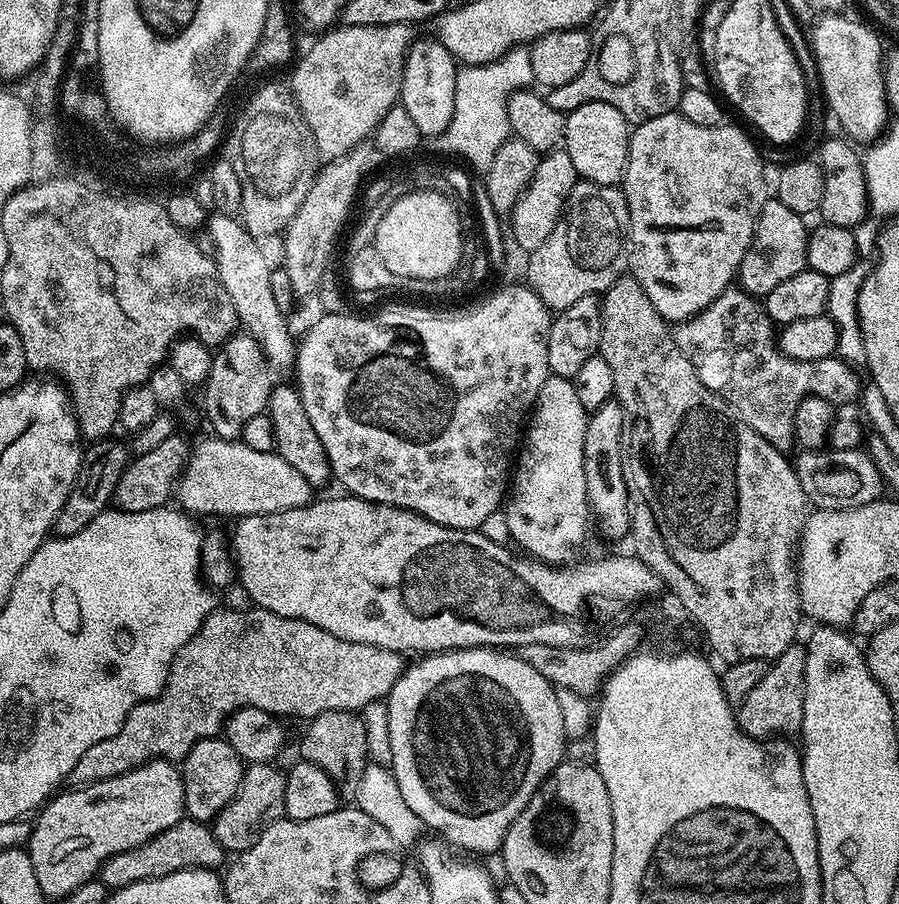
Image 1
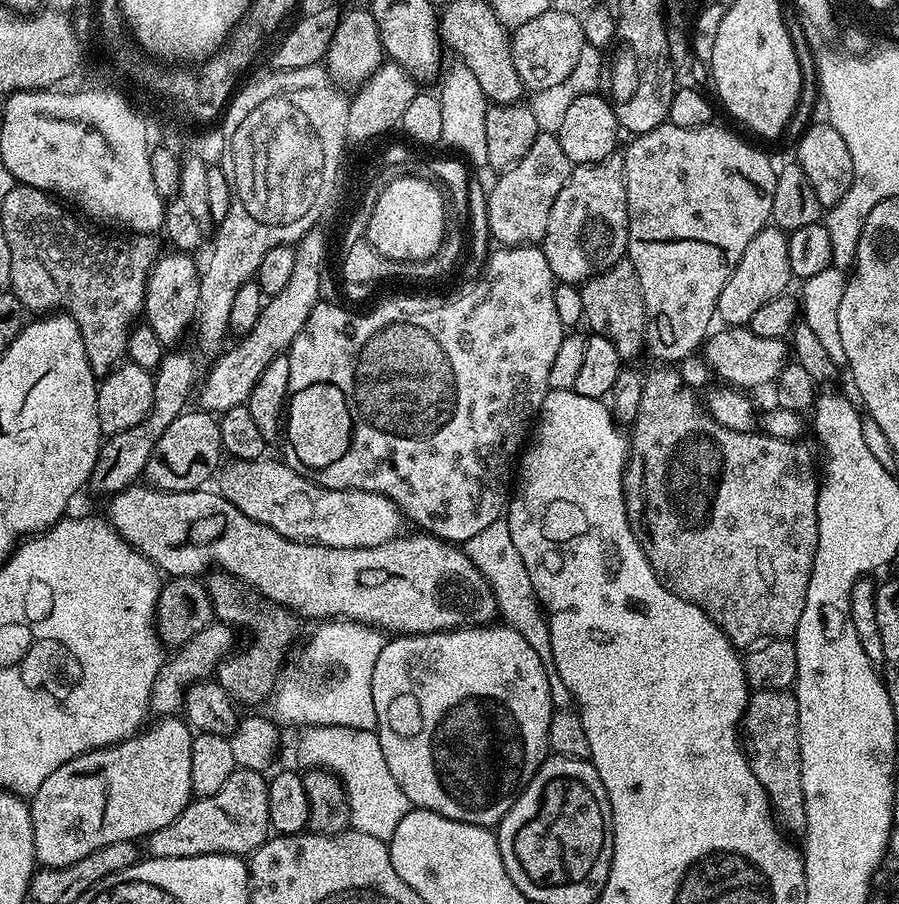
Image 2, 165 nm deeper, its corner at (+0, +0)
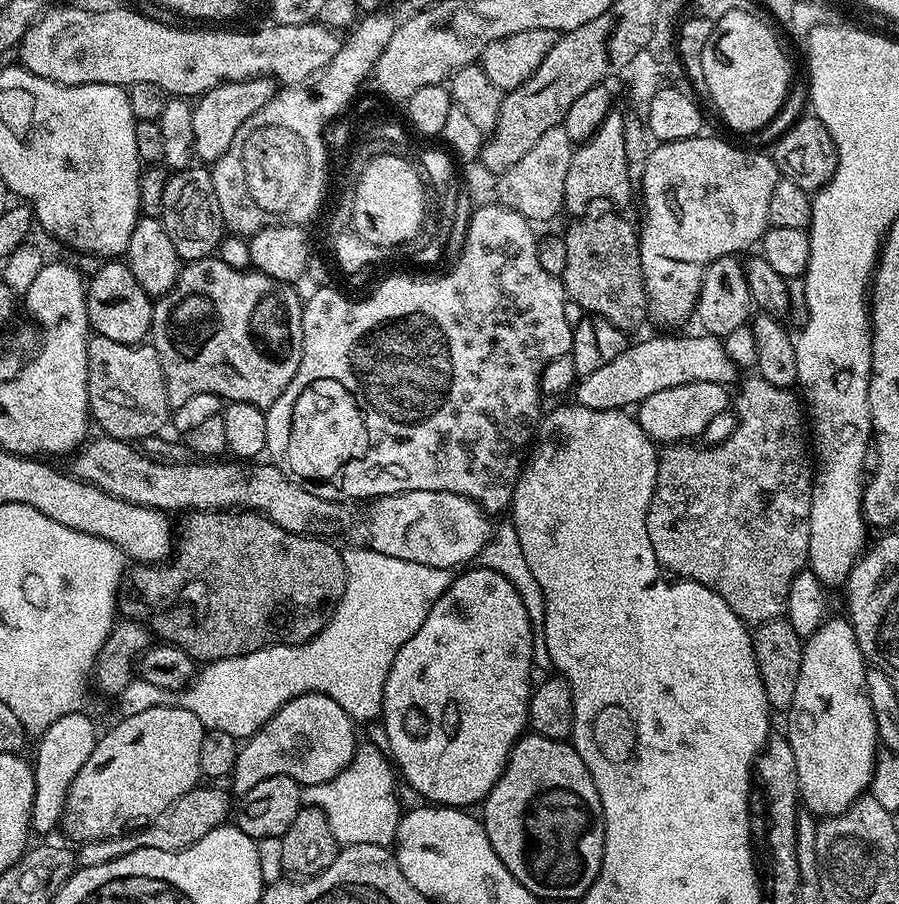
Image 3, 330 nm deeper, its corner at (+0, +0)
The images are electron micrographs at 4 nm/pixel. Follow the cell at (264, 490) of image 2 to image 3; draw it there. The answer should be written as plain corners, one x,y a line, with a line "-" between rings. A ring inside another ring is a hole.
410,490
400,492
396,496
379,497
372,506
368,514
368,521
360,528
360,536
364,539
361,541
367,547
378,550
382,554
390,554
390,558
406,558
406,562
422,562
422,566
438,566
456,570
461,566
469,565
479,557
494,533
494,525
492,526
488,521
491,520
489,513
470,498
449,492

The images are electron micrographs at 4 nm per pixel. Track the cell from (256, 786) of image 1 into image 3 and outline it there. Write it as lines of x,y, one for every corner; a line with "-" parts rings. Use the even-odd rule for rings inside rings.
197,786
191,788
186,794
182,794
182,798
178,798
172,803
163,816
149,824
148,827
140,829
139,832
123,832
121,836
91,840
88,844
79,845
75,849
77,865
81,868
102,866
102,862
114,862
114,858
122,858
134,850
153,848
167,852
181,852
183,848
189,848
191,844
196,844
198,838
210,834
210,830
225,823
230,816
229,793
227,791
224,793
220,786
204,787

